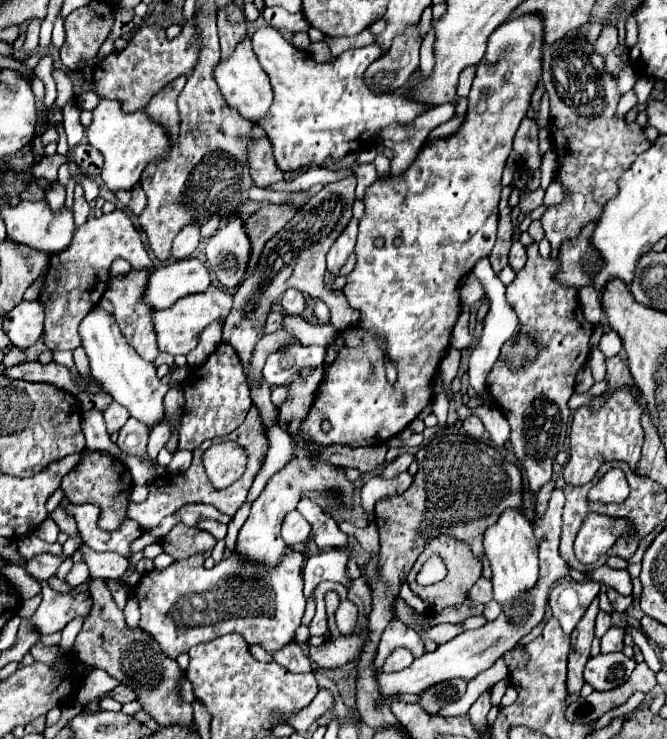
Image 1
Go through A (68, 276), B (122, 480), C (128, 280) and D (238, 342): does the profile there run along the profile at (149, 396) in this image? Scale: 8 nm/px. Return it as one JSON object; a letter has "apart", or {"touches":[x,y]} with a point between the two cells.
{"A":{"touches":[81,320]},"B":"apart","C":{"touches":[129,342]},"D":"apart"}

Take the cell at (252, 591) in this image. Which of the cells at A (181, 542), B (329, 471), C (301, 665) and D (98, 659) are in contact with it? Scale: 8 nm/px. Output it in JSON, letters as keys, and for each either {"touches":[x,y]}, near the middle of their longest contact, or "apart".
{"A":{"touches":[189,556]},"B":{"touches":[240,560]},"C":{"touches":[283,648]},"D":{"touches":[157,641]}}

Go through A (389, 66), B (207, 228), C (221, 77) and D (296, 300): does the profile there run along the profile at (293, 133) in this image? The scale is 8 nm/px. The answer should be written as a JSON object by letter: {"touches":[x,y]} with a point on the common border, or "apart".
{"A":{"touches":[382,93]},"B":"apart","C":{"touches":[266,74]},"D":"apart"}

